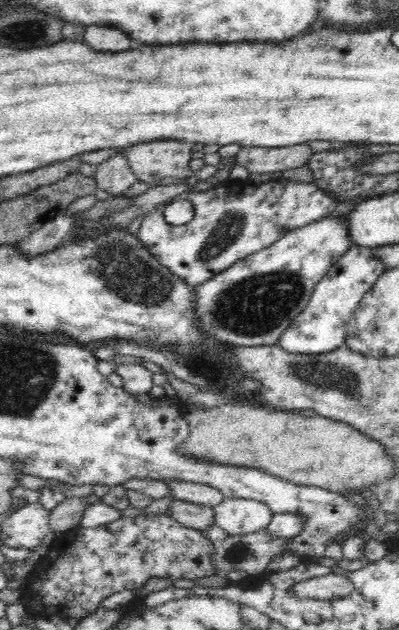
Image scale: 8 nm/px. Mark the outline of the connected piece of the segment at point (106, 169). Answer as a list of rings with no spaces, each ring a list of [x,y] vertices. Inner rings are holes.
[[[119,151],[116,156],[98,165],[94,178],[99,192],[105,192],[114,198],[120,197],[122,192],[126,192],[134,183],[139,182],[128,164],[124,151]]]

